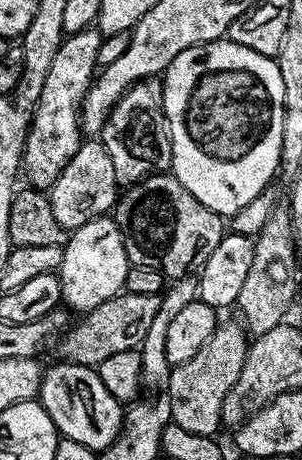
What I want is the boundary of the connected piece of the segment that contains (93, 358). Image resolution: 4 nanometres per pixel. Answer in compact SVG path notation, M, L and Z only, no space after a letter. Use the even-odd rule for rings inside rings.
M120 293L109 297L109 301L101 301L101 305L97 305L80 318L83 319L80 323L72 322L67 330L58 336L58 358L95 369L101 361L105 361L105 357L113 357L113 353L136 350L142 343L145 333L149 333L153 317L157 317L159 300L159 295Z

